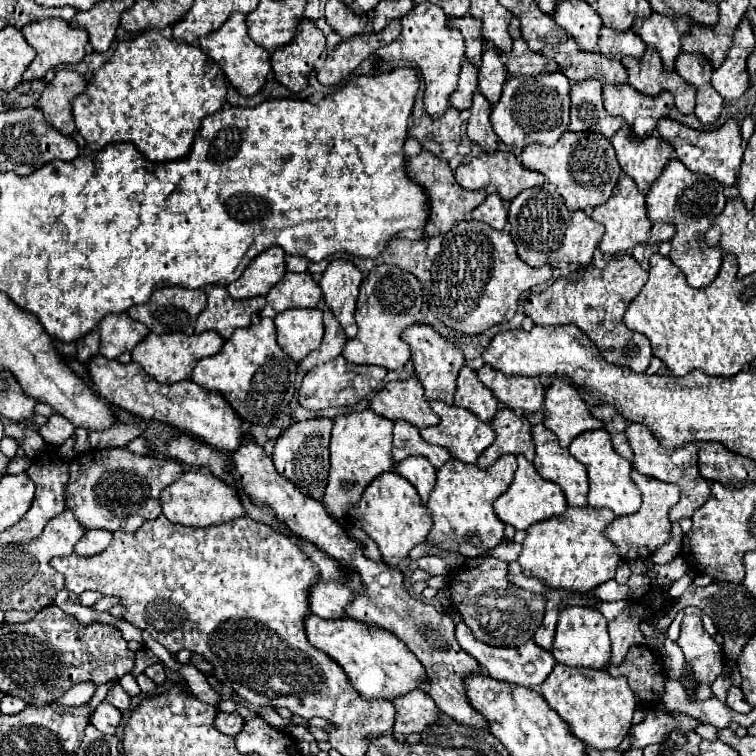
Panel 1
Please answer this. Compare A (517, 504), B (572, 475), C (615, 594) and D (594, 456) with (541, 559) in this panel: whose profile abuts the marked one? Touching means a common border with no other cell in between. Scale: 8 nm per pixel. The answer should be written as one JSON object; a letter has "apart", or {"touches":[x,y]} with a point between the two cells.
{"A":{"touches":[547,518]},"B":{"touches":[578,506]},"C":{"touches":[603,583]},"D":{"touches":[604,507]}}

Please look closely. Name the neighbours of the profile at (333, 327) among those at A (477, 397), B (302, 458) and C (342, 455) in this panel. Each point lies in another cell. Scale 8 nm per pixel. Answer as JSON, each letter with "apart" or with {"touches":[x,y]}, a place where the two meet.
{"A":"apart","B":"apart","C":"apart"}

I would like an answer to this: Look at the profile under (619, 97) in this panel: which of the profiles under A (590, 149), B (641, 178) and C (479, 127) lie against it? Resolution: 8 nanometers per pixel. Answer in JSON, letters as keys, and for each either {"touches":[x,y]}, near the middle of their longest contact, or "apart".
{"A":"apart","B":{"touches":[634,133]},"C":"apart"}

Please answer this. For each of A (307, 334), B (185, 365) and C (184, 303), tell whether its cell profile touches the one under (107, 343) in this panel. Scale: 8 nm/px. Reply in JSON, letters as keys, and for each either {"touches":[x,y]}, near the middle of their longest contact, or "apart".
{"A":"apart","B":{"touches":[139,342]},"C":{"touches":[138,321]}}

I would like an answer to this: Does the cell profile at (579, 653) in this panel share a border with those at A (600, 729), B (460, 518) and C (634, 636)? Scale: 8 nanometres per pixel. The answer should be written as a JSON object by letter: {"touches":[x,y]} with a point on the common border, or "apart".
{"A":{"touches":[579,667]},"B":"apart","C":{"touches":[610,642]}}

